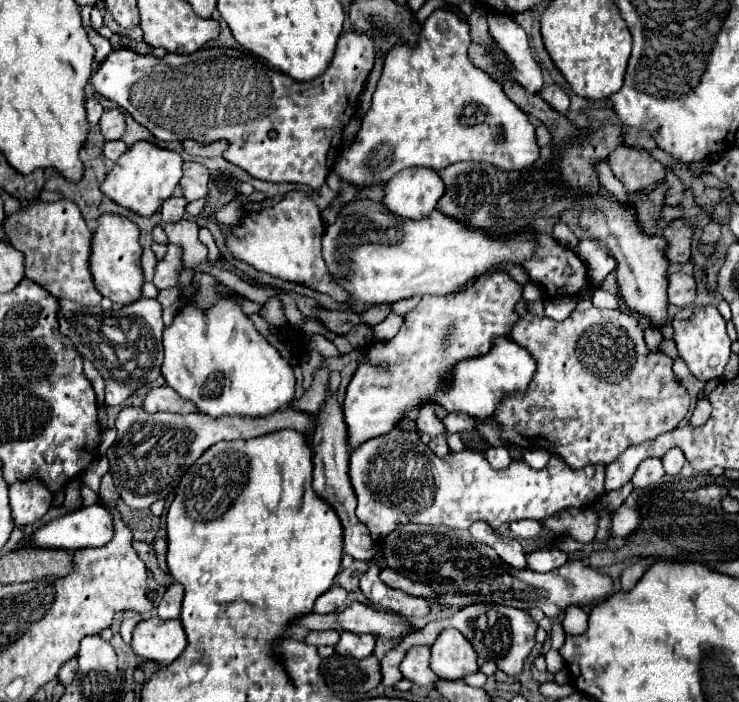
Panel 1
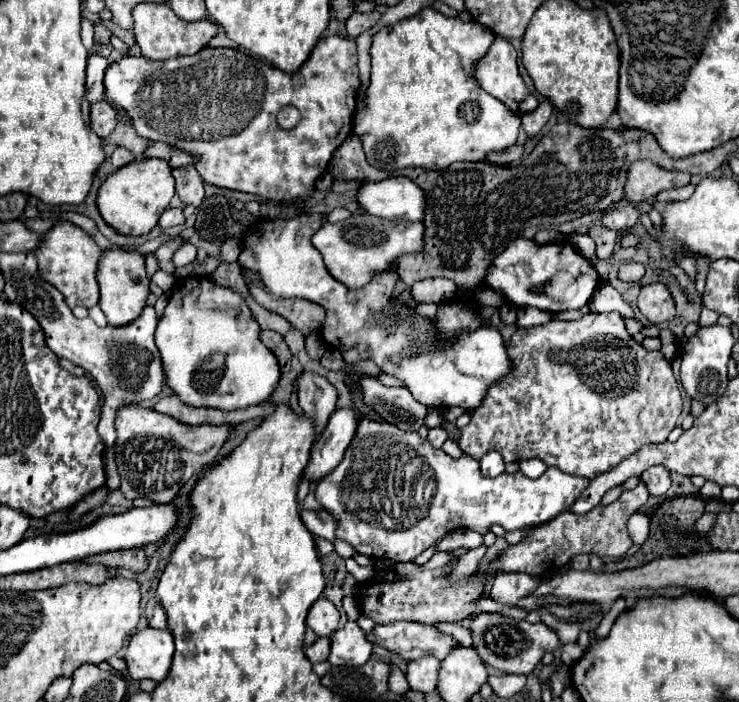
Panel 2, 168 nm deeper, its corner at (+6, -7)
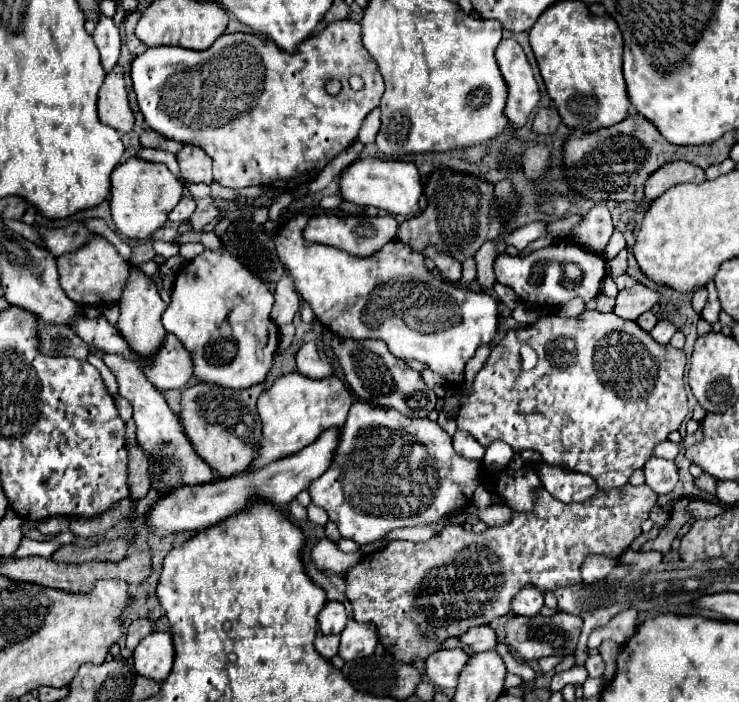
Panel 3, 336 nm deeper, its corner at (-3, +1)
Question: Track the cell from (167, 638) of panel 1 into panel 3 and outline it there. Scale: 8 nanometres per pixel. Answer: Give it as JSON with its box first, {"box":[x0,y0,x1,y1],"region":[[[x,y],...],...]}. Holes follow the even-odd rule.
{"box":[134,632,174,682],"region":[[[152,632],[134,648],[134,668],[140,676],[164,682],[172,670],[174,644],[168,632]]]}

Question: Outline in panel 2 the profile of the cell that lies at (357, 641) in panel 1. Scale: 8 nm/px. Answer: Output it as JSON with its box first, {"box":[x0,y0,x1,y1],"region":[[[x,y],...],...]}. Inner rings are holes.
{"box":[329,622,373,666],"region":[[[347,622],[331,638],[329,662],[333,666],[361,666],[369,660],[373,644],[365,640],[365,632],[357,622]]]}

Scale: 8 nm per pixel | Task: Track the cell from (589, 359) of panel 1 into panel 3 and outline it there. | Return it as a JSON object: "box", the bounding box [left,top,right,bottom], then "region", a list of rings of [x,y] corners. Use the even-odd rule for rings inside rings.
{"box":[456,312,688,490],"region":[[[582,312],[580,316],[576,318],[564,318],[564,316],[554,316],[554,314],[548,314],[548,316],[542,316],[540,320],[536,320],[536,324],[530,324],[530,326],[518,326],[518,328],[512,328],[506,332],[506,336],[492,348],[490,352],[490,358],[484,362],[482,370],[476,374],[474,382],[472,382],[472,392],[466,400],[466,404],[460,406],[458,410],[458,416],[456,416],[456,424],[458,424],[458,430],[466,430],[470,432],[482,446],[488,446],[492,444],[494,440],[502,440],[506,444],[512,446],[514,452],[520,452],[520,450],[534,450],[542,456],[542,460],[546,464],[552,464],[552,466],[564,466],[572,472],[580,472],[580,474],[588,474],[596,480],[598,488],[604,490],[604,488],[618,488],[622,484],[626,484],[632,476],[634,470],[642,468],[646,464],[646,460],[652,456],[654,452],[654,446],[664,442],[668,438],[670,432],[678,430],[682,420],[686,418],[688,414],[688,398],[686,398],[686,388],[684,388],[684,368],[686,368],[686,356],[684,356],[684,350],[678,350],[670,344],[658,344],[652,340],[652,336],[648,332],[644,332],[636,322],[632,320],[624,320],[612,312],[608,314],[602,314],[602,312]],[[522,346],[530,346],[536,356],[538,356],[538,364],[532,368],[532,370],[524,370],[522,368],[522,358],[520,358],[520,348]]]}

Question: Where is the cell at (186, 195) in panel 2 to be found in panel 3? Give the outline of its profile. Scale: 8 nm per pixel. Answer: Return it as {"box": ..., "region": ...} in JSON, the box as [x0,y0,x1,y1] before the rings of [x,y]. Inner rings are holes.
{"box":[176,144,212,182],"region":[[[184,144],[180,154],[176,154],[182,176],[190,182],[212,182],[212,158],[202,150],[192,144]]]}

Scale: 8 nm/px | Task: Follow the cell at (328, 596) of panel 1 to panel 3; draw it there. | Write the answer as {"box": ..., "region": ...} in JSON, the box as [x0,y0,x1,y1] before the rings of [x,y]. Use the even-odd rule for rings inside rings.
{"box":[318,602,348,634],"region":[[[328,602],[322,608],[318,622],[320,622],[322,634],[340,634],[348,622],[348,614],[346,614],[344,604],[342,602]]]}

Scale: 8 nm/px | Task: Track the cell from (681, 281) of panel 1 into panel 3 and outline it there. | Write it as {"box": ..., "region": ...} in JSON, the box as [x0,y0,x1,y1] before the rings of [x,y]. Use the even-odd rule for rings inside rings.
{"box":[612,284,658,320],"region":[[[634,284],[632,288],[624,288],[618,292],[612,312],[622,318],[636,320],[646,310],[652,310],[656,302],[658,302],[658,292],[652,292],[642,284]]]}

